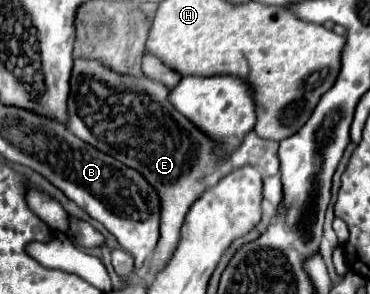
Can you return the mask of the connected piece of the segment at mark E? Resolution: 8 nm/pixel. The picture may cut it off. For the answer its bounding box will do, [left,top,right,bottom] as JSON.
[68,60,280,272]

